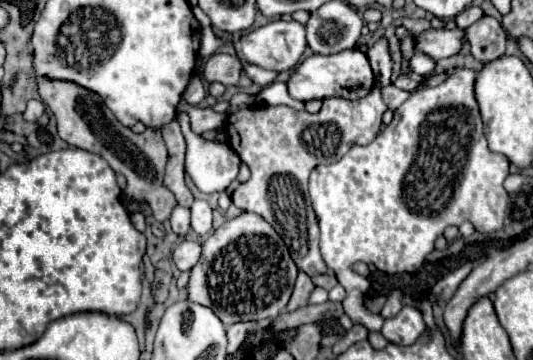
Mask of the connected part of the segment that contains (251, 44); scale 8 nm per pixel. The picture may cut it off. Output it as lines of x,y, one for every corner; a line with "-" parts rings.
279,19
279,21
267,23
265,27
259,27
257,31
243,35
237,43
237,57
245,63
255,63
263,69
273,69
273,71
281,73
281,71
293,69
301,61
305,49
307,49
305,27
297,21
281,21

